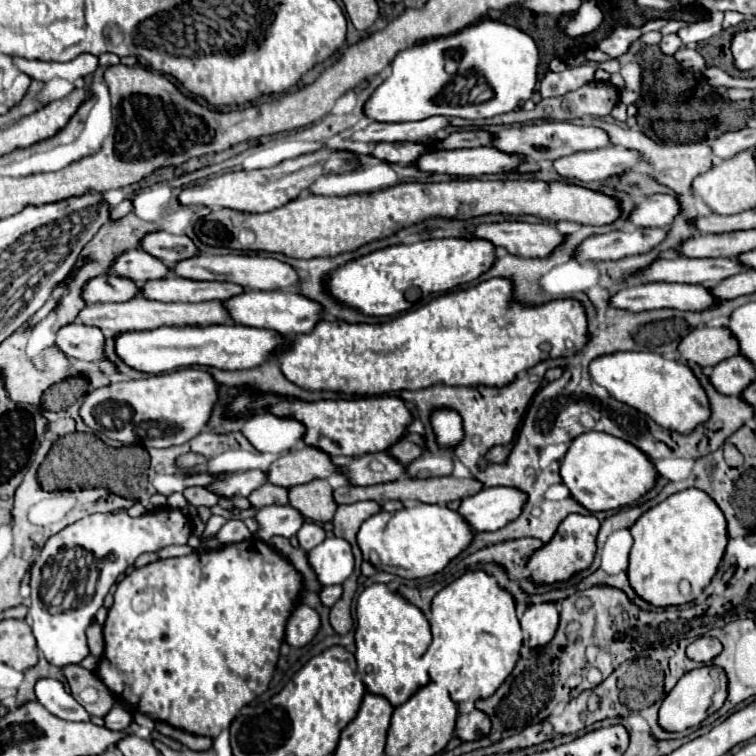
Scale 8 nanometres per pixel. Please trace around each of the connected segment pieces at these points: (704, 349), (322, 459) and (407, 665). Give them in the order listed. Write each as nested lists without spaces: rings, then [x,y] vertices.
[[[725,327],[693,329],[681,341],[679,353],[685,361],[693,361],[701,367],[713,367],[739,353],[737,337],[733,337],[733,333],[729,333]]]
[[[305,445],[303,449],[295,449],[283,453],[277,461],[271,463],[267,475],[269,481],[281,487],[295,487],[301,483],[309,483],[313,479],[325,479],[333,473],[339,473],[339,467],[333,465],[333,459],[321,451]]]
[[[375,583],[357,599],[357,631],[355,659],[369,693],[385,697],[393,707],[403,705],[417,689],[429,683],[427,671],[421,667],[421,657],[431,643],[429,621],[415,605],[407,603],[389,587]]]

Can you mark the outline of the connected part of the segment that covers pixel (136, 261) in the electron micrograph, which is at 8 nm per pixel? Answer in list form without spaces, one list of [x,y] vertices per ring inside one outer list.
[[[133,249],[133,251],[127,251],[123,253],[117,263],[113,265],[115,273],[121,275],[121,277],[129,277],[137,283],[145,283],[145,281],[151,281],[151,279],[163,279],[169,273],[169,265],[163,263],[161,259],[145,253],[143,249]]]

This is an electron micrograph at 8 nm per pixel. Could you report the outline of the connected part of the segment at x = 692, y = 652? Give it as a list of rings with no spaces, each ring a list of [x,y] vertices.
[[[699,637],[697,641],[693,641],[687,647],[687,657],[699,663],[711,663],[711,659],[715,659],[721,653],[721,643],[713,637]]]

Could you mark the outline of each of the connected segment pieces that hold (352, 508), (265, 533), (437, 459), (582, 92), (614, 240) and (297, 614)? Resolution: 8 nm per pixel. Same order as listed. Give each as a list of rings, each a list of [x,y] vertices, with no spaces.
[[[359,501],[351,505],[339,505],[333,517],[335,535],[337,537],[357,537],[357,531],[365,519],[381,511],[381,503],[377,501]]]
[[[289,505],[263,507],[257,511],[255,519],[259,521],[259,531],[255,533],[255,537],[263,539],[263,541],[269,541],[273,535],[281,535],[281,537],[291,539],[305,523],[305,517]]]
[[[431,455],[431,457],[419,457],[409,463],[407,475],[417,479],[427,477],[439,477],[439,475],[451,475],[453,473],[453,459],[449,455]]]
[[[591,81],[575,91],[569,91],[567,95],[563,97],[553,97],[553,99],[543,99],[541,103],[535,105],[533,111],[525,111],[525,109],[519,109],[519,111],[509,111],[501,117],[493,117],[493,119],[485,119],[485,125],[511,125],[511,123],[527,123],[527,121],[535,121],[535,119],[545,119],[545,121],[573,121],[577,117],[583,117],[583,115],[609,115],[611,109],[617,105],[619,101],[619,91],[615,85],[611,83],[601,83],[601,81]]]
[[[635,229],[631,233],[611,231],[585,239],[577,249],[577,261],[587,259],[623,259],[629,255],[649,253],[667,237],[665,229]]]
[[[299,605],[287,623],[285,641],[293,647],[305,647],[307,643],[313,641],[319,627],[321,627],[319,613],[307,605]]]

